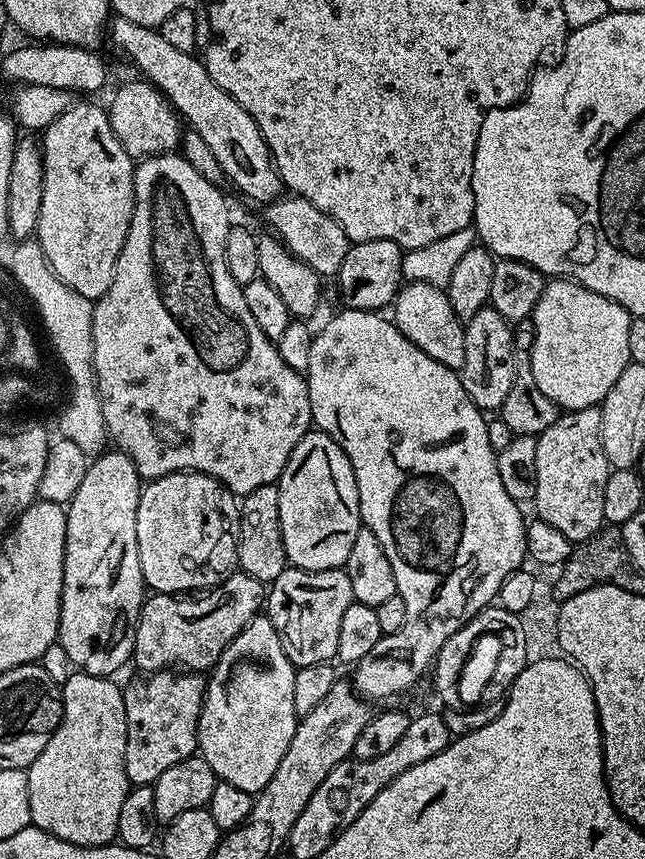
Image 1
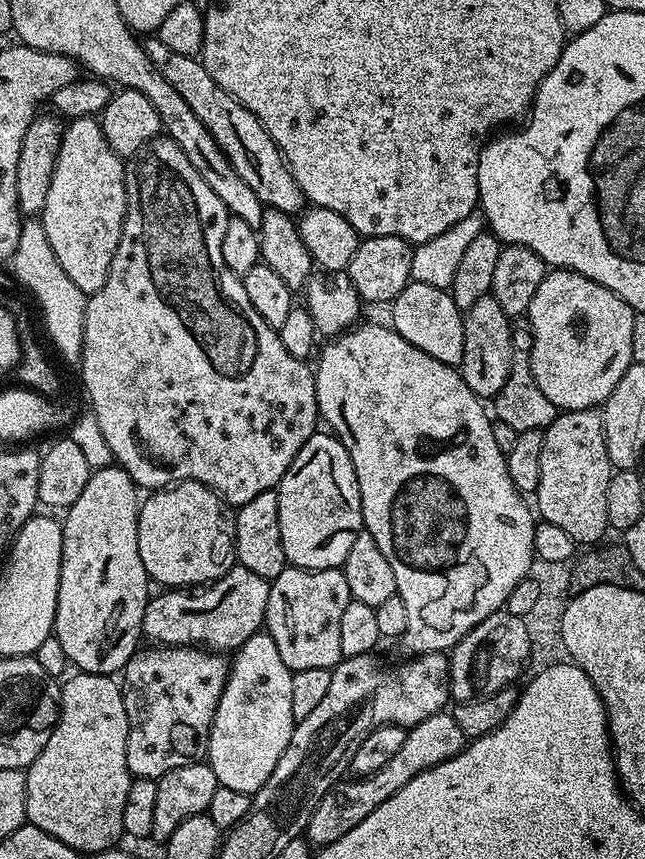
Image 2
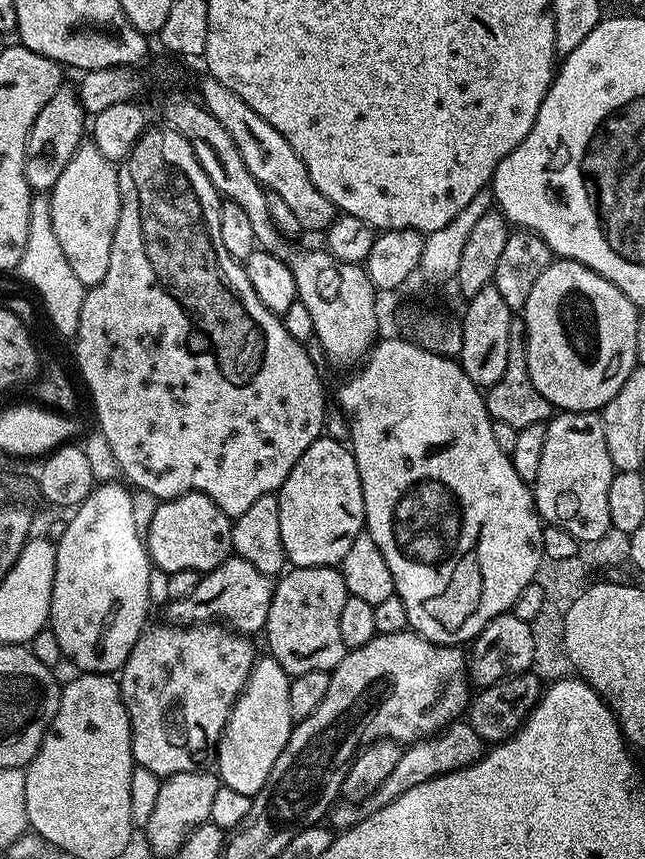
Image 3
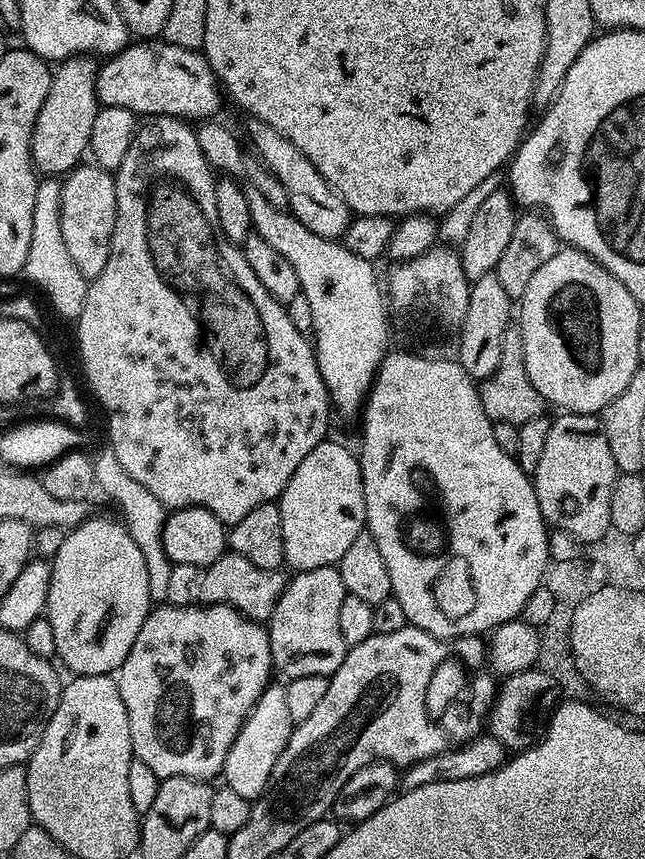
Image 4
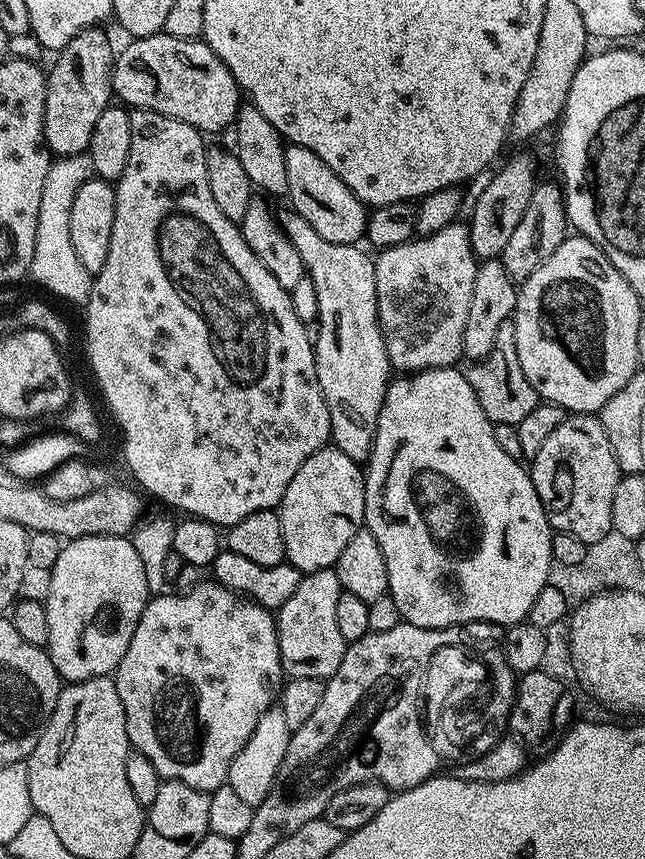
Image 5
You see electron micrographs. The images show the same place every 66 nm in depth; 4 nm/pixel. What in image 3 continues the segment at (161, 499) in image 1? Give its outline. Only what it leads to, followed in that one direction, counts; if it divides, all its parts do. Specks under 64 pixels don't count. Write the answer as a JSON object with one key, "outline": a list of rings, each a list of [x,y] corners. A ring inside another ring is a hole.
{"outline":[[[187,492],[157,503],[152,525],[146,533],[146,547],[148,559],[163,572],[203,574],[233,555],[232,520],[206,494]]]}

